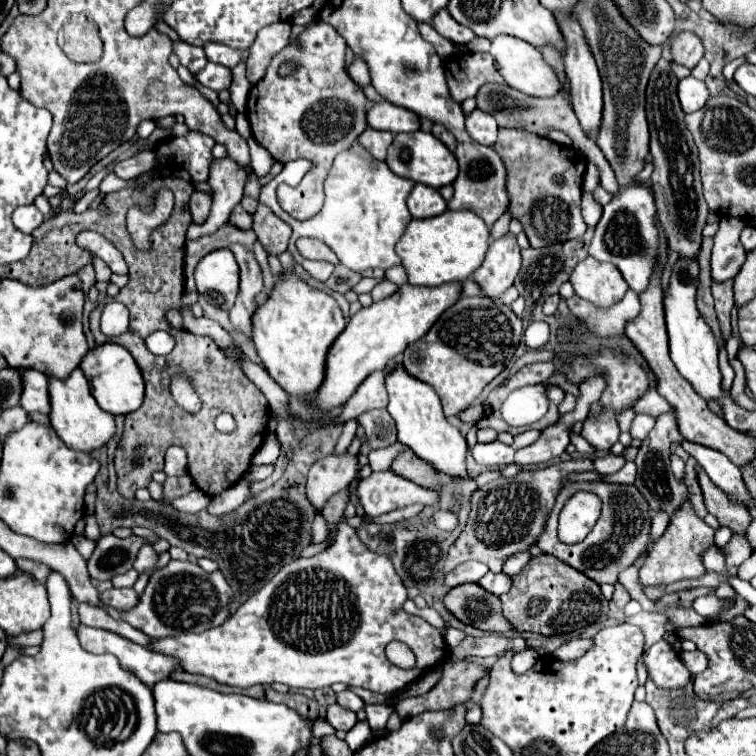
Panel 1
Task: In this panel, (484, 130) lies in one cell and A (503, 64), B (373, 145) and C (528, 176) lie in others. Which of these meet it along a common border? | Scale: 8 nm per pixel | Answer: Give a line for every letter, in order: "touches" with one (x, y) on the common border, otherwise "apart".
A: apart
B: apart
C: touches (497, 136)

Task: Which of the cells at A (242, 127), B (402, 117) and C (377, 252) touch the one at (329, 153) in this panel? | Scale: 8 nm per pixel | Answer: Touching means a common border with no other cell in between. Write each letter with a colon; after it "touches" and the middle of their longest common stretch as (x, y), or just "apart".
A: touches (249, 123)
B: touches (365, 116)
C: touches (302, 179)

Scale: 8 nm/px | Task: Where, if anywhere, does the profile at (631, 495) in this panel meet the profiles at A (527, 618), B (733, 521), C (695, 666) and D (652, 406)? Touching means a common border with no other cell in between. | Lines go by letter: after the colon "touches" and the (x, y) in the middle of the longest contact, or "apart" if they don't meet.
A: touches (572, 567)
B: apart
C: apart
D: apart

